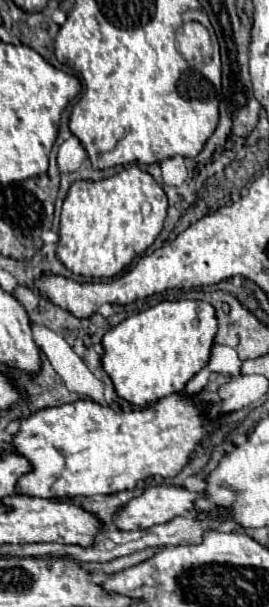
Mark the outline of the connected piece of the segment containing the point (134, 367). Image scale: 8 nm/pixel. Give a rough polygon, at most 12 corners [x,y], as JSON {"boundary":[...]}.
{"boundary":[[161,301],[103,335],[119,399],[153,405],[207,365],[215,309]]}

